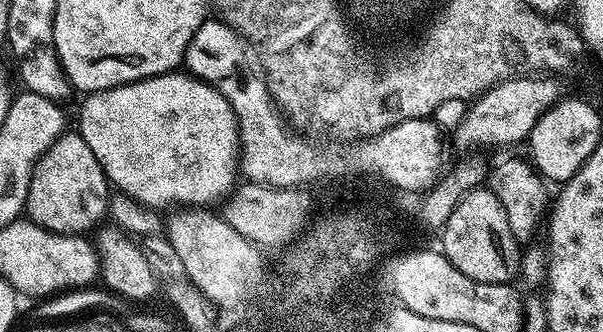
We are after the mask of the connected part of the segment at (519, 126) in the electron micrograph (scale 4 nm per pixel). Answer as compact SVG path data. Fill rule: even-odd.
M527 76L524 78L512 78L506 82L496 83L489 91L473 100L467 112L462 118L462 123L454 130L454 146L458 150L486 150L489 146L510 146L513 142L525 143L529 139L536 120L549 106L559 101L558 86L550 76Z

